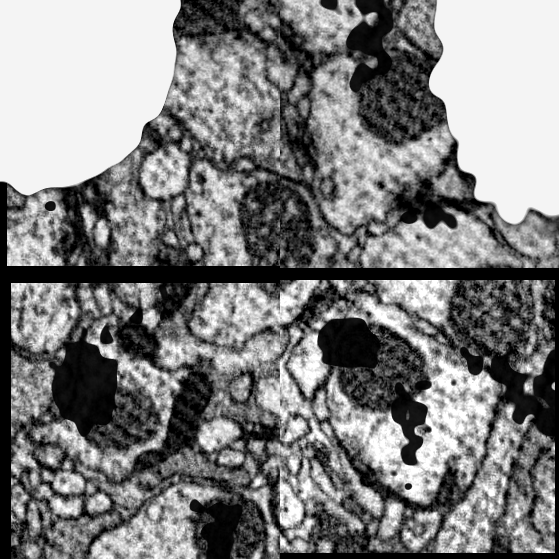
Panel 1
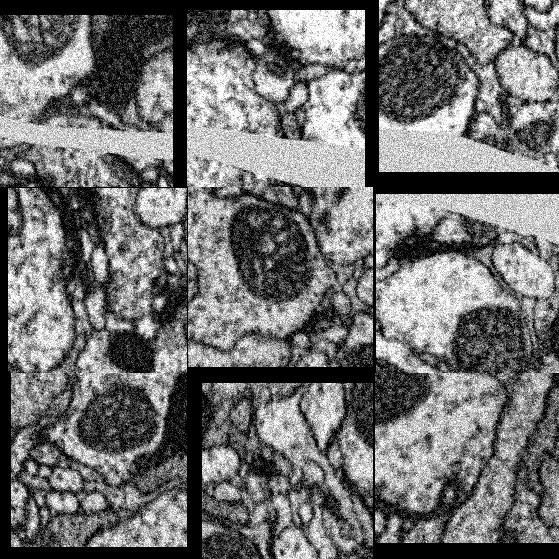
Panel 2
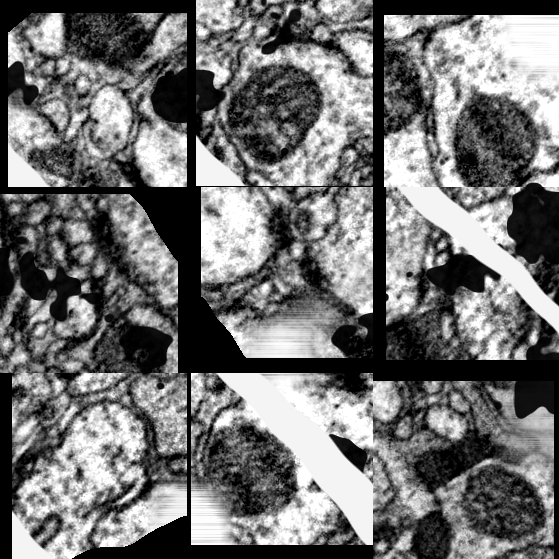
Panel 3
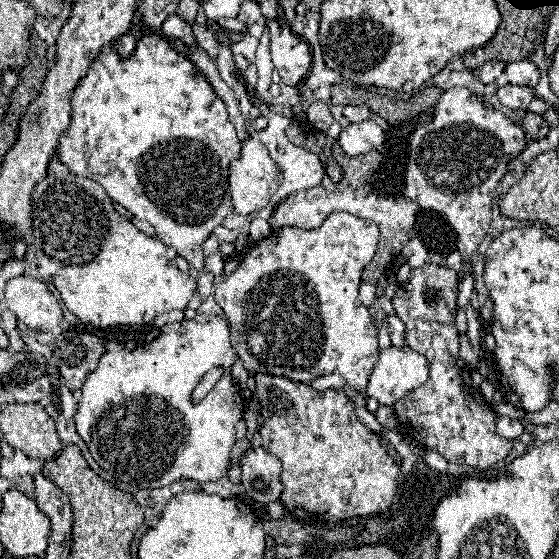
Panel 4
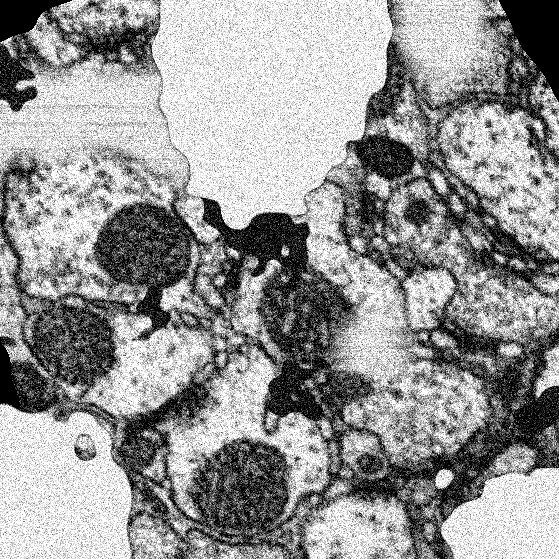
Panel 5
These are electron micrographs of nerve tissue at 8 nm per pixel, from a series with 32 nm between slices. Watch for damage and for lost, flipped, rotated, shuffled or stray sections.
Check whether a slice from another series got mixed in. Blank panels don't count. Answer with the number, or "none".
none

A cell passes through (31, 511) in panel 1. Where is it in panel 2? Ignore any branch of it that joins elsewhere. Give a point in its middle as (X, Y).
(32, 528)

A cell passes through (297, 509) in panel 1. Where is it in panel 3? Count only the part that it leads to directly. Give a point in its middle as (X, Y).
(77, 316)

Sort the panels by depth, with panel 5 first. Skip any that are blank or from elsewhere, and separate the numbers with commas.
5, 4, 3, 2, 1

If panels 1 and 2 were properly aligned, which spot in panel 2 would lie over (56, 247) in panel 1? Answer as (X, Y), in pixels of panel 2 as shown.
(53, 278)

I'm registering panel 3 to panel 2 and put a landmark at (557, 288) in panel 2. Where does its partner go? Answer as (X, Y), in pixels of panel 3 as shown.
(102, 82)

